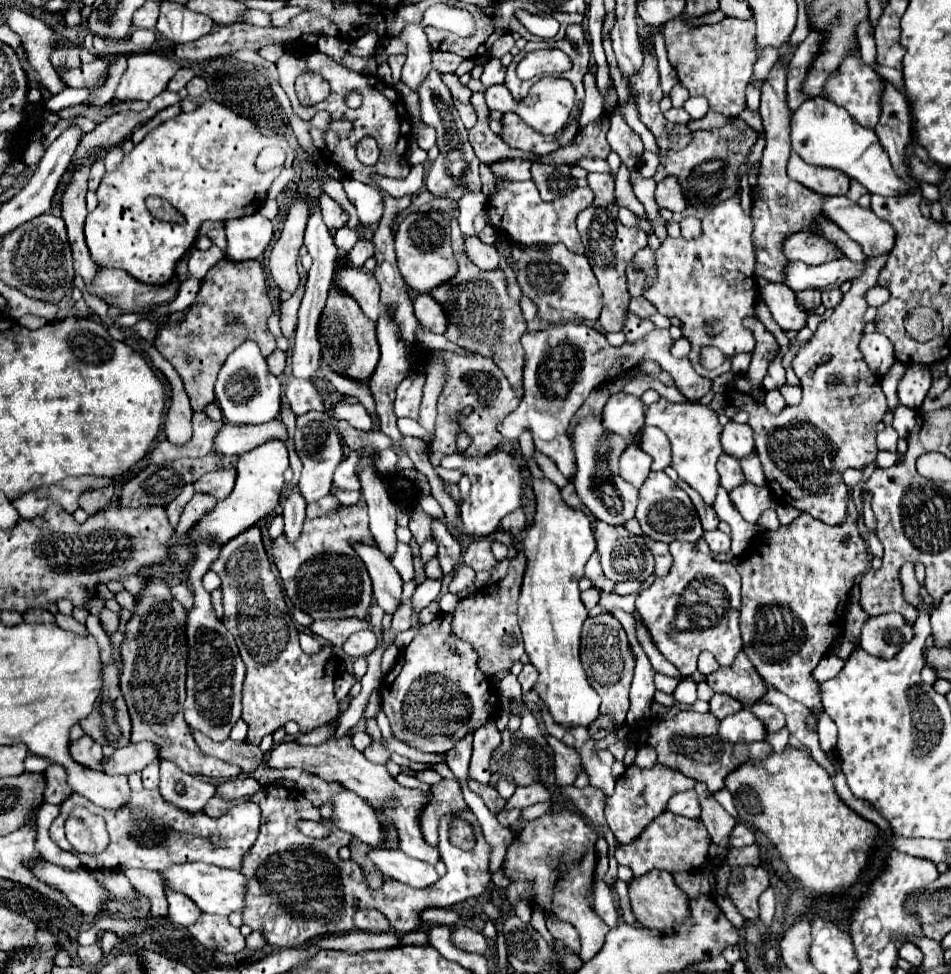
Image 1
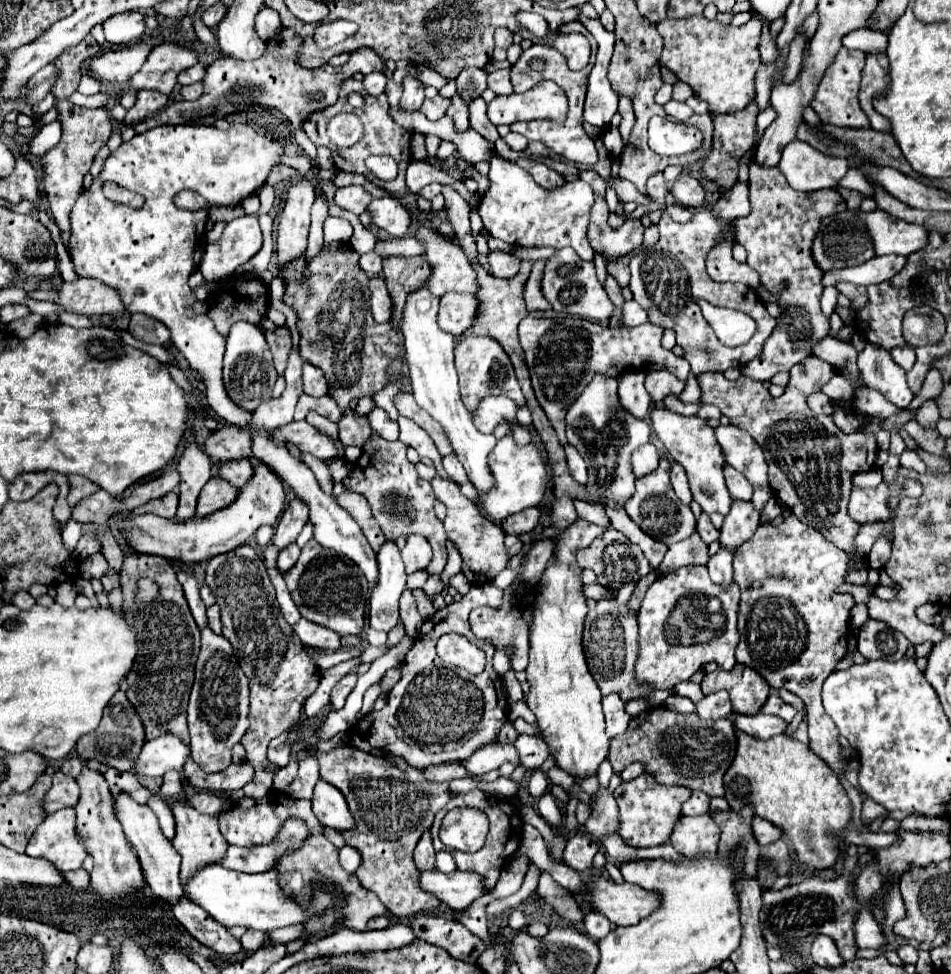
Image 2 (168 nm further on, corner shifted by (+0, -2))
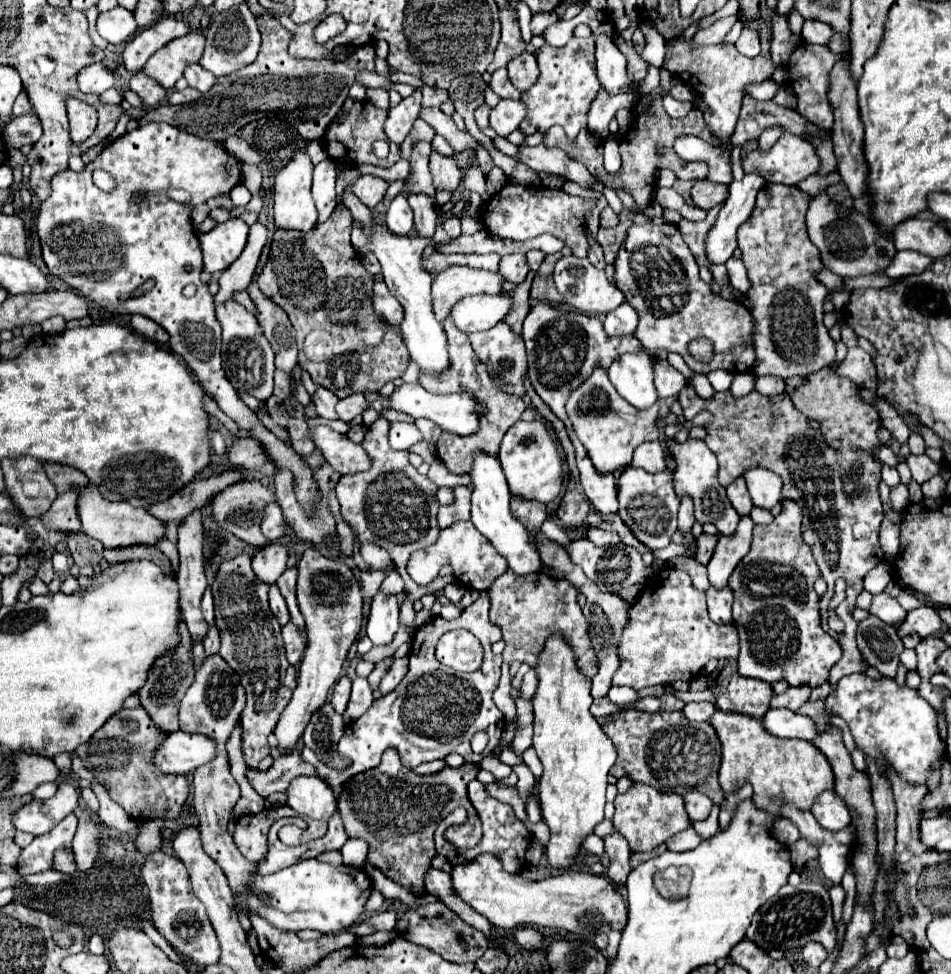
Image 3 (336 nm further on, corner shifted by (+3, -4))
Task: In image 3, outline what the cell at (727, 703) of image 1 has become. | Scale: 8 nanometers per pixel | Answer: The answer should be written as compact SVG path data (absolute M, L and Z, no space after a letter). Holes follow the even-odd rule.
M691 702L683 708L683 714L689 718L689 720L709 720L713 714L715 714L715 704L711 702Z

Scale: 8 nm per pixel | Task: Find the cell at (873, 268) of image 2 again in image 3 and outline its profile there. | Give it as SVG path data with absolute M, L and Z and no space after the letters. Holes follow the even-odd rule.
M901 250L891 260L891 266L887 266L887 270L883 270L879 274L885 274L885 276L897 280L897 278L903 278L903 276L911 276L911 274L923 272L931 262L933 260L929 256L917 254L913 250Z

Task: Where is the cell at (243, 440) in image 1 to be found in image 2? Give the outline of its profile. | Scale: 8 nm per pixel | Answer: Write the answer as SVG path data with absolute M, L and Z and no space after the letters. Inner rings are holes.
M306 420L302 422L290 422L286 426L280 426L274 430L274 440L278 442L292 442L296 444L302 452L310 452L320 460L332 460L332 458L342 458L342 452L336 448L334 440L326 434L322 434L318 428L308 424Z

